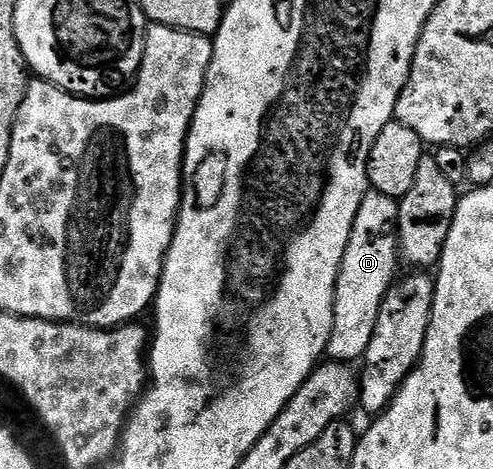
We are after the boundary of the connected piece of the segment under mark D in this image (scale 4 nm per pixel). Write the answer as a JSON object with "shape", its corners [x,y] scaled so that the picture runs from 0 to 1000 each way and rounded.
{"shape":[[[748,405],[744,420],[734,429],[726,463],[718,467],[718,488],[710,497],[710,514],[702,522],[702,539],[694,548],[694,565],[686,582],[677,633],[677,701],[661,751],[667,768],[704,776],[712,776],[714,765],[736,768],[742,744],[751,736],[751,719],[759,719],[759,693],[767,693],[767,659],[807,586],[803,561],[807,563],[811,539],[809,480],[809,431],[765,407]]]}

